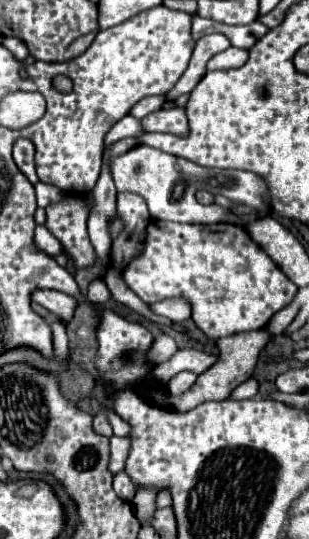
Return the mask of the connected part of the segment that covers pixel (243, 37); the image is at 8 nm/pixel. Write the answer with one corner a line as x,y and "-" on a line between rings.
209,22
209,32
221,32
229,38
229,42
235,46
235,48
243,48
243,50
249,50
257,38
261,38
263,34
269,32
267,26
263,26
261,22
251,22
251,24
245,24
245,26
227,26
227,24
217,24
217,22

